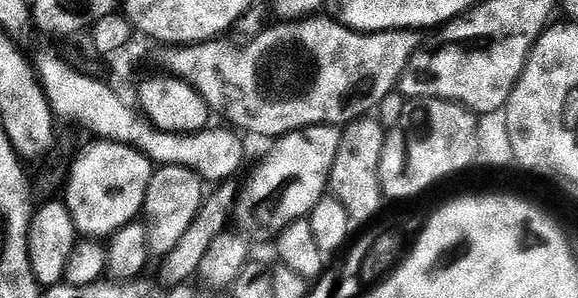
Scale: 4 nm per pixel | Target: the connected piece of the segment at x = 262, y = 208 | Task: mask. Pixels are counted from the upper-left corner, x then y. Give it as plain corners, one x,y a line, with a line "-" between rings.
318,123
315,127
305,127
302,131
291,131
288,135
280,135
274,140
275,143
258,160
255,172
247,183
247,195
255,202
255,211
259,219
267,227
282,229
292,221
305,219
317,205
317,201
325,198
329,191
333,160
337,157
337,149
341,145
342,130
330,123

